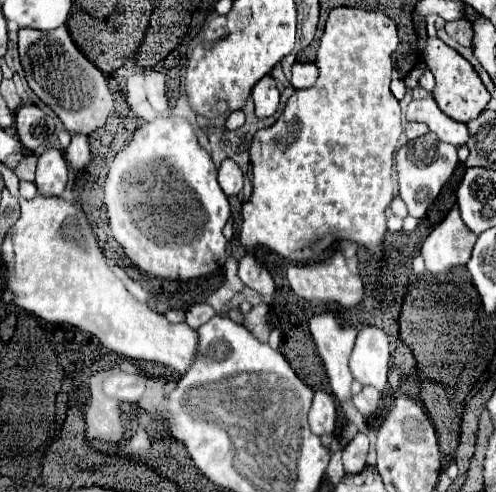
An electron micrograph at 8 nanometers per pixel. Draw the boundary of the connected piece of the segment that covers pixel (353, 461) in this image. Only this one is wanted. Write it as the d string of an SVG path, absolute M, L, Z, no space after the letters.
M358 433L342 451L342 463L346 473L360 473L366 467L366 455L368 455L368 437L364 433Z

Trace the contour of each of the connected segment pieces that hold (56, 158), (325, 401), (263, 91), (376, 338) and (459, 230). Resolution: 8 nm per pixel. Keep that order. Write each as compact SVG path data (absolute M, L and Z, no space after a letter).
M50 147L38 157L36 187L42 195L62 195L68 181L68 165L60 149Z
M316 391L312 409L308 415L308 423L312 433L316 435L326 435L332 433L336 427L336 403L334 397L328 395L326 391Z
M270 75L262 77L252 89L252 99L256 105L256 117L258 119L266 119L266 117L274 115L278 109L278 101L280 101L276 81Z
M364 327L350 355L350 371L364 385L378 385L378 373L388 373L390 339L378 327Z
M454 207L422 245L426 269L430 273L446 273L454 267L464 267L472 255L474 243L476 235L466 229L458 207Z

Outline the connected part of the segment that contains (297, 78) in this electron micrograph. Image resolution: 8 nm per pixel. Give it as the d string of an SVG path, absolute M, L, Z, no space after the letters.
M294 63L292 65L292 87L294 89L306 89L310 85L314 85L318 77L318 69L314 63Z

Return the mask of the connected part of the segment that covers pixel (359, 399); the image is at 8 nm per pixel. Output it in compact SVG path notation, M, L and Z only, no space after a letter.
M364 387L358 395L352 397L352 403L362 415L370 415L372 411L376 411L378 399L380 399L380 391L376 391L374 387Z

